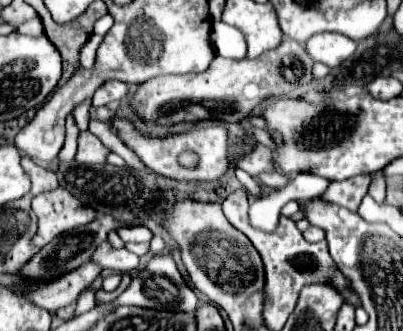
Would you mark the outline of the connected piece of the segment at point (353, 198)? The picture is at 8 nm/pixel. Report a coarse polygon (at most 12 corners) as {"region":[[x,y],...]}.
{"region":[[369,175],[335,181],[321,197],[357,211]]}

